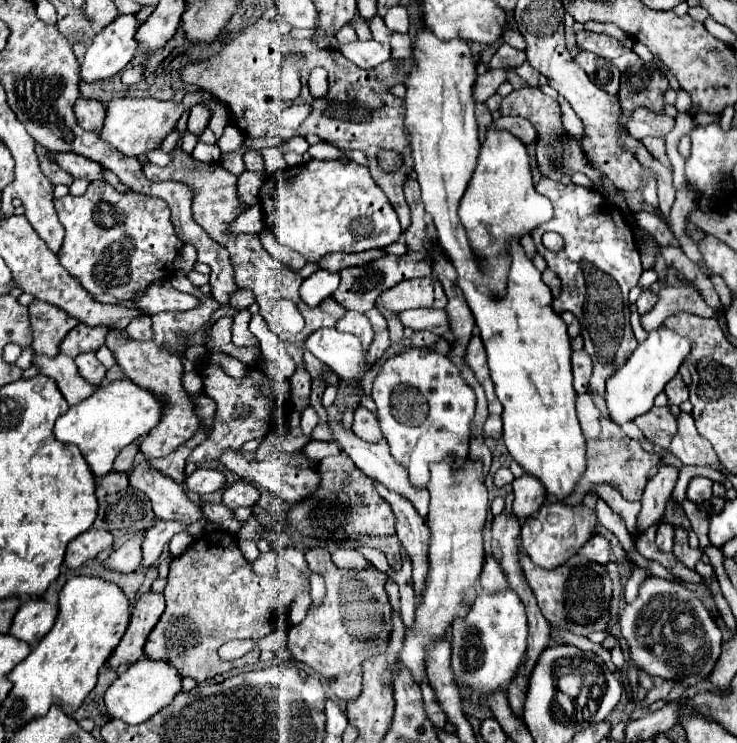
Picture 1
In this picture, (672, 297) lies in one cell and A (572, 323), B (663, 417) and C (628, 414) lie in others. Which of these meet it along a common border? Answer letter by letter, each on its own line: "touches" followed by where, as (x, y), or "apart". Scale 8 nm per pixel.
A: apart
B: apart
C: touches (656, 328)

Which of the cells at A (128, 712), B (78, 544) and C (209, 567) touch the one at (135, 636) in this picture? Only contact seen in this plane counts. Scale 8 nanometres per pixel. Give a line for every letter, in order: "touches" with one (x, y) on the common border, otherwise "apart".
A: touches (137, 659)
B: apart
C: touches (155, 623)

